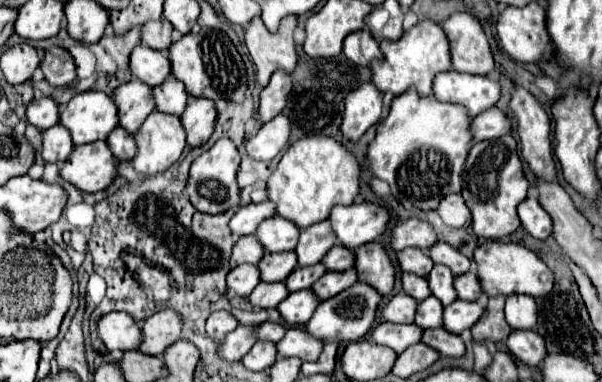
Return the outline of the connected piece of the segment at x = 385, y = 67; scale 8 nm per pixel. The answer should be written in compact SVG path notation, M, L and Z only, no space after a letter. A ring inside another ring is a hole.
M426 19L426 21L418 21L414 27L410 27L402 35L402 39L398 39L398 41L384 39L380 43L380 47L384 47L384 49L386 47L396 47L396 55L394 55L394 49L392 49L392 51L386 51L386 53L390 53L390 57L384 57L384 59L372 63L372 69L374 69L372 83L384 93L390 91L394 95L400 95L406 89L416 87L422 97L432 95L432 81L434 81L436 73L452 69L450 43L448 43L448 37L446 37L444 29L440 29L440 27L442 27L440 23L436 23L432 19Z

